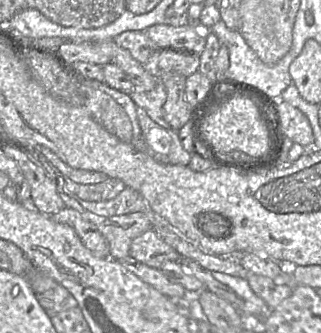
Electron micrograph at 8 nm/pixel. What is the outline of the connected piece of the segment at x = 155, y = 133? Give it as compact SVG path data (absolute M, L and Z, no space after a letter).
M115 90L115 91L128 97L128 99L131 101L131 103L135 107L137 120L138 120L138 124L141 130L141 135L142 135L142 142L147 148L150 148L151 156L157 162L162 163L162 164L188 165L192 157L192 154L187 152L183 148L181 141L178 137L177 131L174 131L171 128L165 128L163 126L158 125L157 123L155 123L148 117L148 115L142 108L134 104L129 94L118 91L118 90Z

